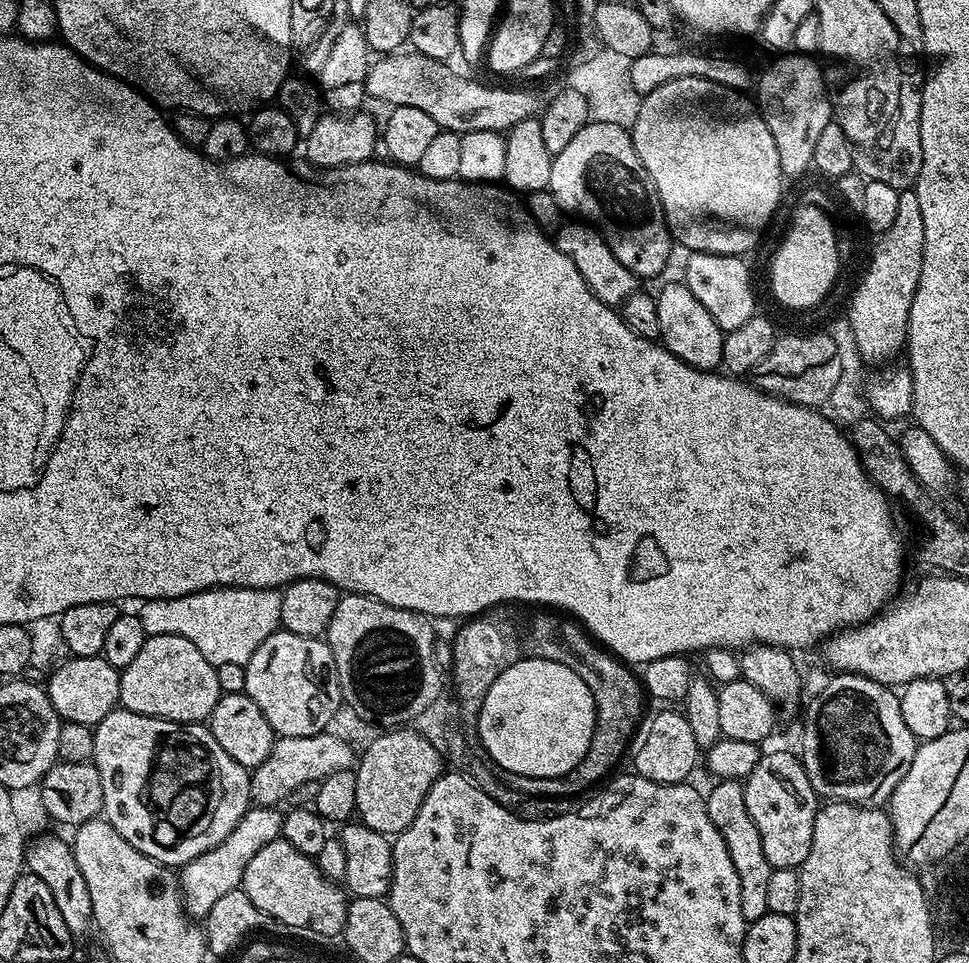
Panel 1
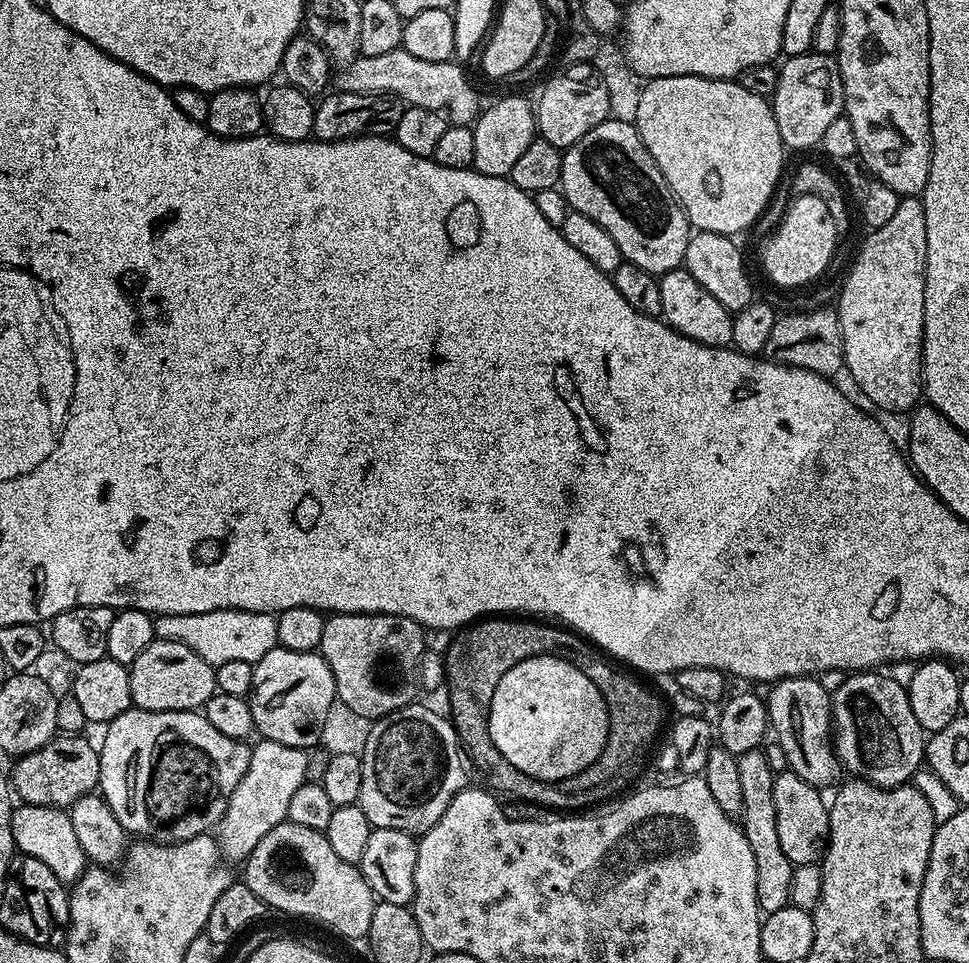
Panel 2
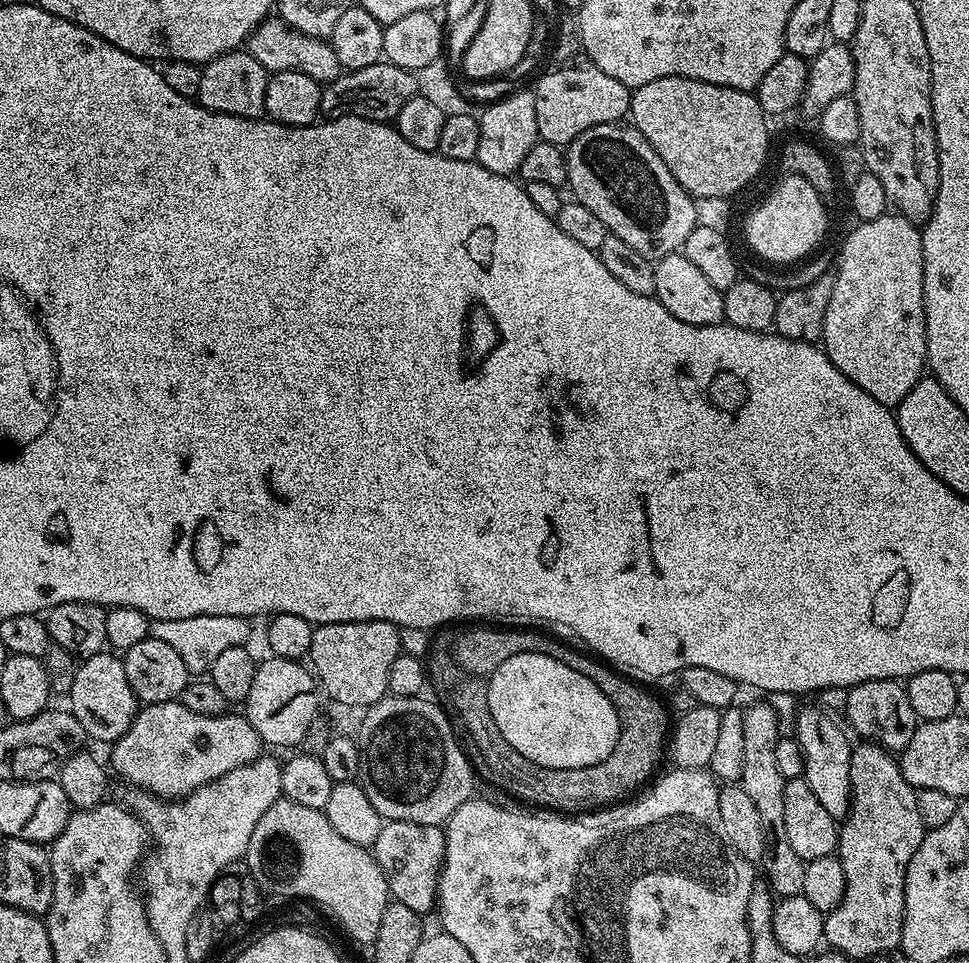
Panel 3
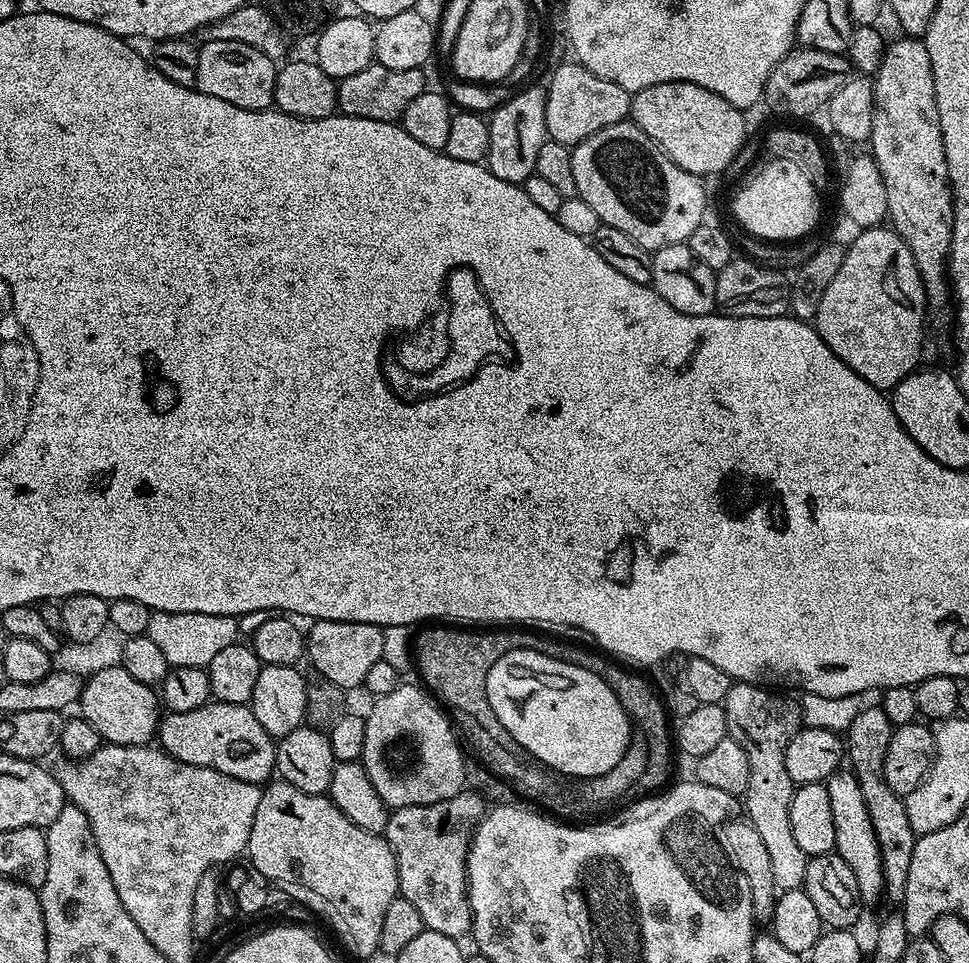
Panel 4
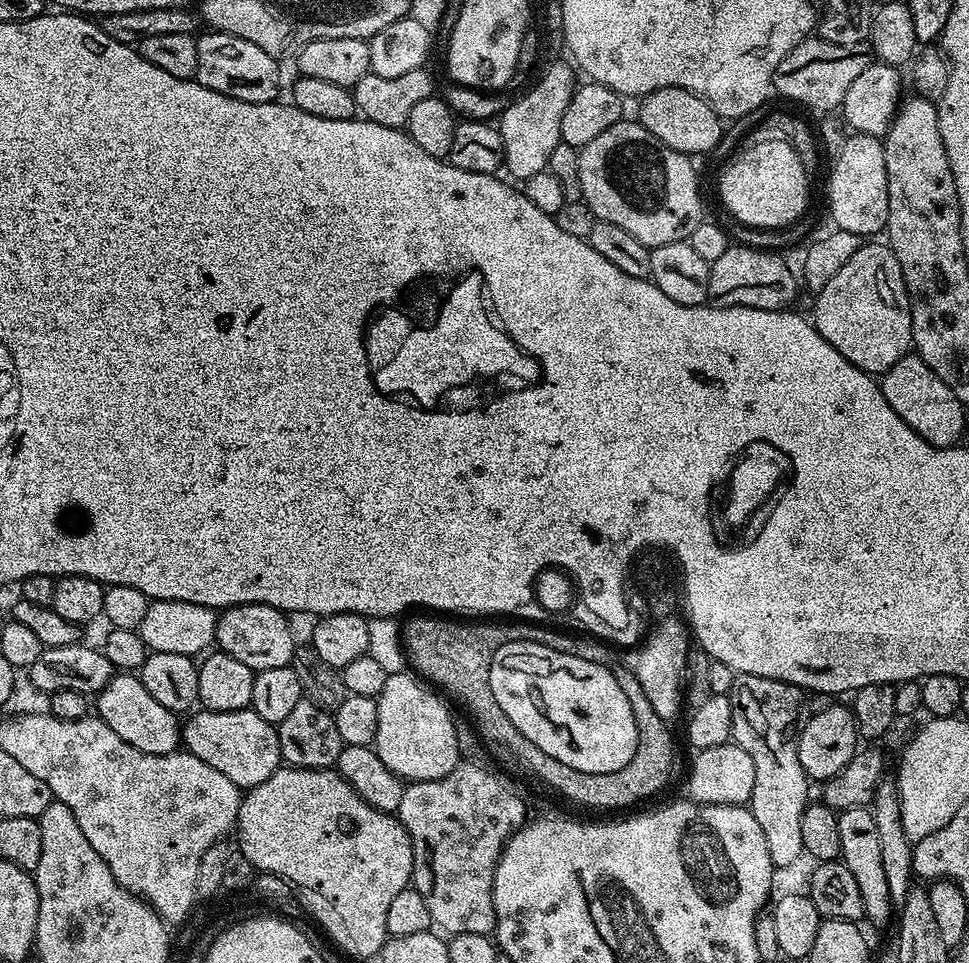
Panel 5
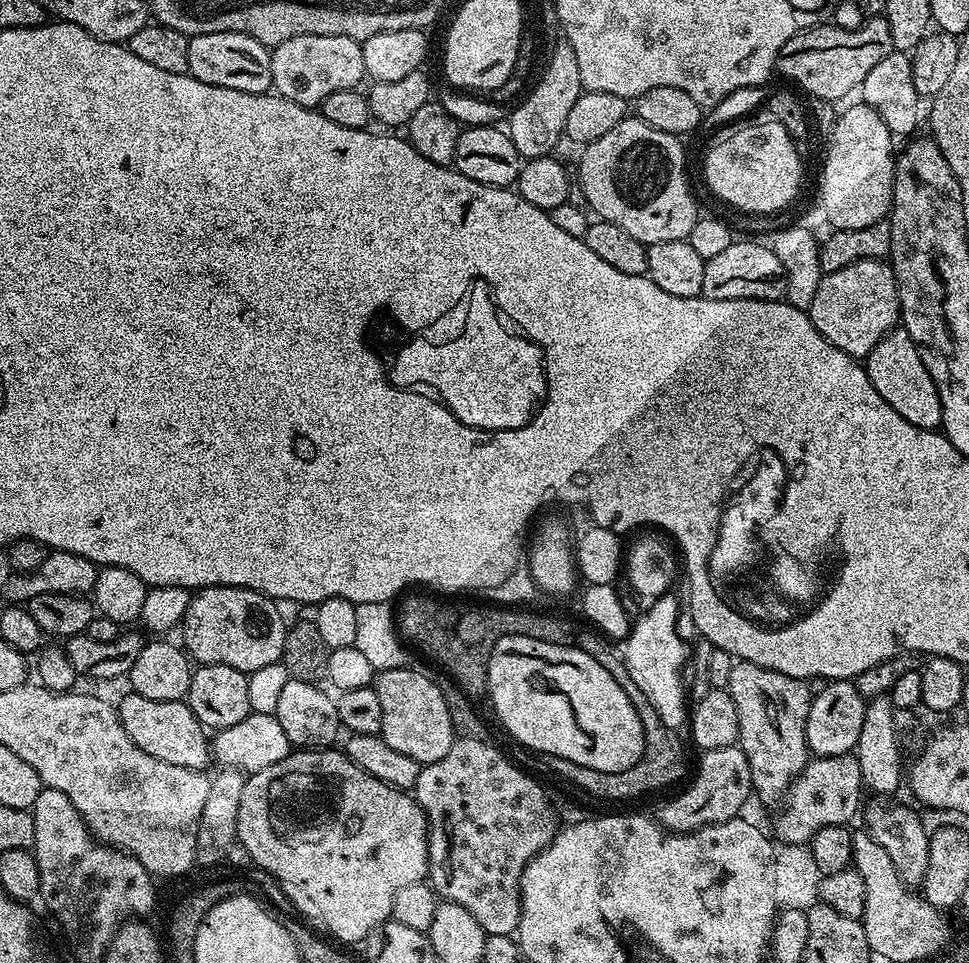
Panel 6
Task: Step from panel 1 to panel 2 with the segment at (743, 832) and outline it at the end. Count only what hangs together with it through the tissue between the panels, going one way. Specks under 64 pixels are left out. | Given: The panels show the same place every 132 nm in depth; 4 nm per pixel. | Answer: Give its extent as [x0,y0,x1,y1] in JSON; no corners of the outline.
[736,751,794,914]

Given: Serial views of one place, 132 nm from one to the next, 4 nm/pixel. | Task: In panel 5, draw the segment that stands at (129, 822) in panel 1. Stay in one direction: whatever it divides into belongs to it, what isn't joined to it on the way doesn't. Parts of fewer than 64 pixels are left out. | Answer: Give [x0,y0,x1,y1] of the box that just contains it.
[182,707,282,790]

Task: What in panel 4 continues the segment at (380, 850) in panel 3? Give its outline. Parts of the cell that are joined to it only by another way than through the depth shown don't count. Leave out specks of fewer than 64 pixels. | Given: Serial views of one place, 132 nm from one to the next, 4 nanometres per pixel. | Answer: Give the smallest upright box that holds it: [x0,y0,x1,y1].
[384,791,486,941]

